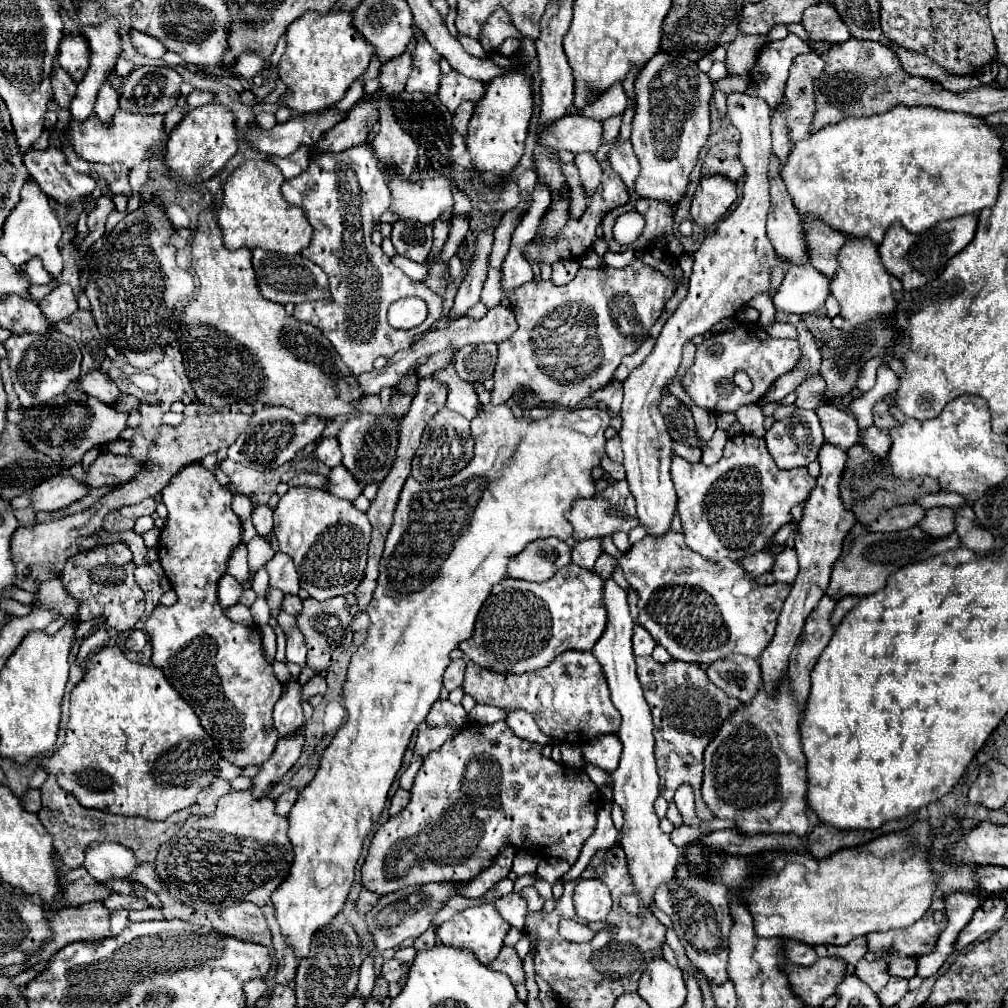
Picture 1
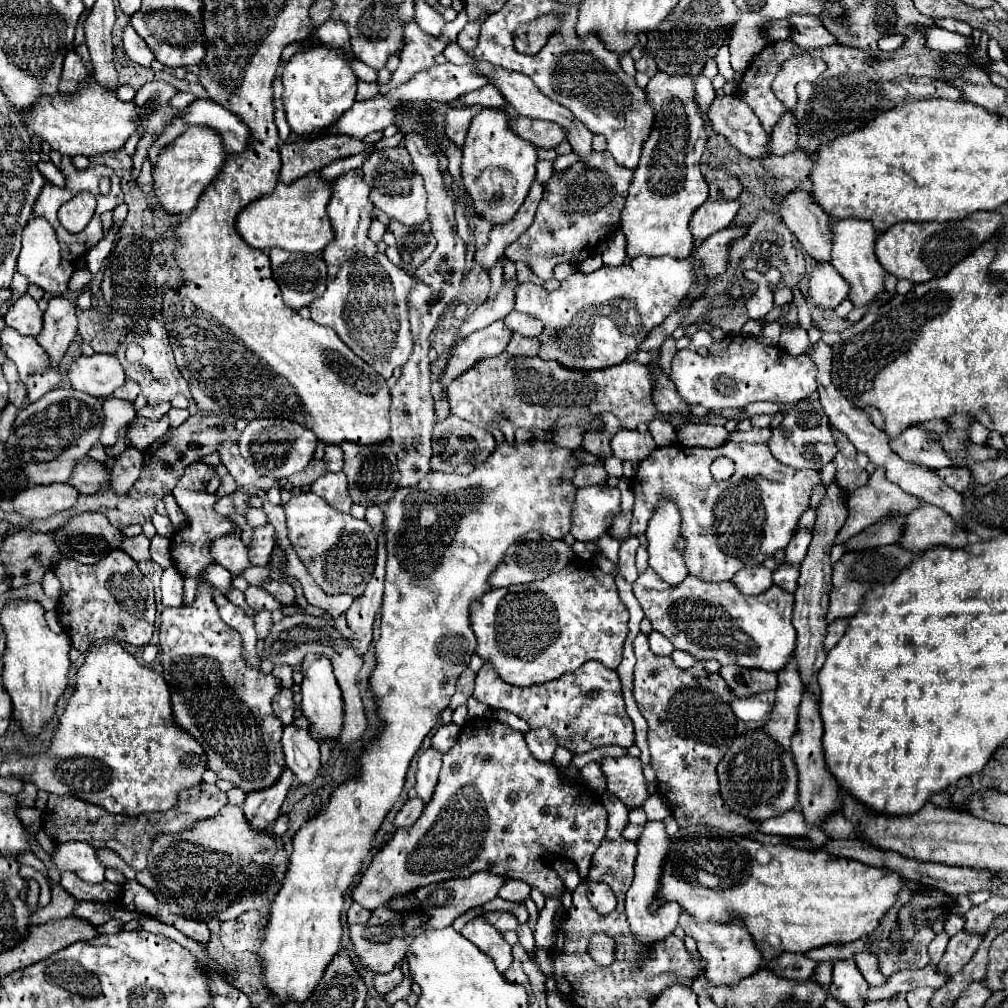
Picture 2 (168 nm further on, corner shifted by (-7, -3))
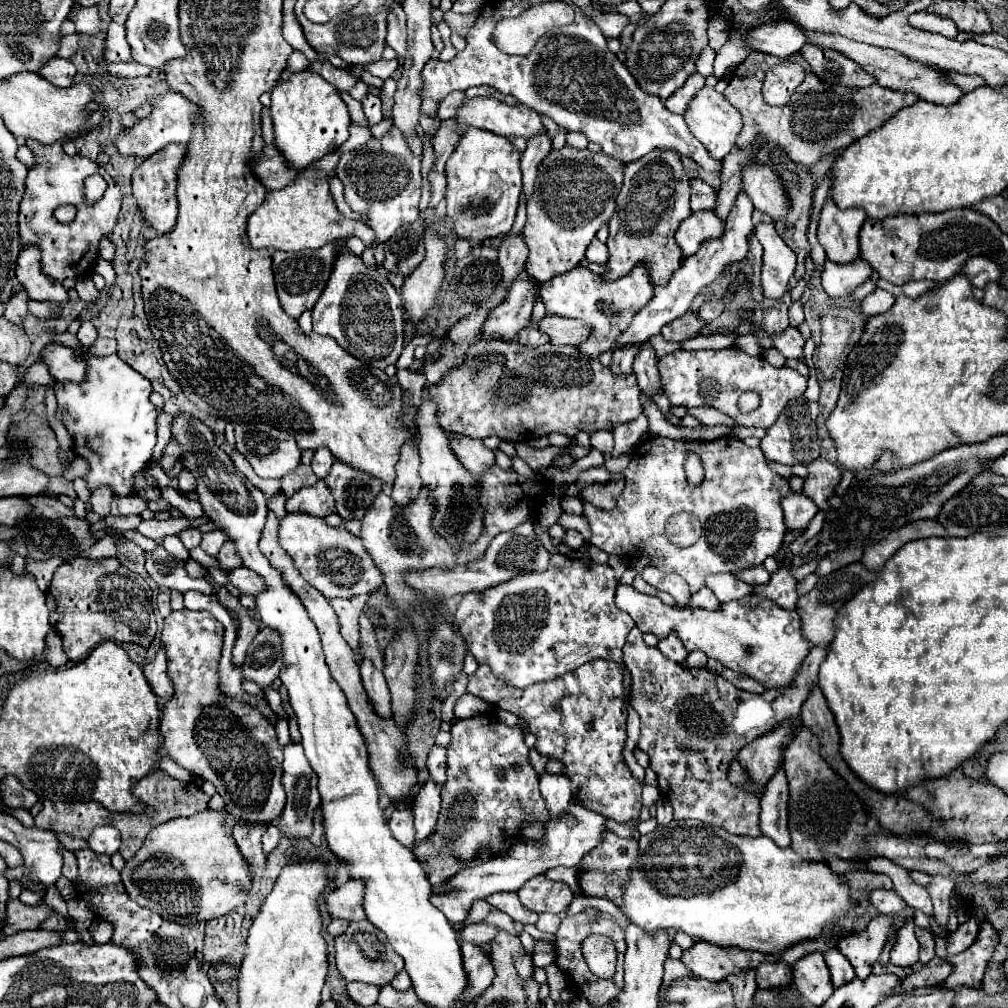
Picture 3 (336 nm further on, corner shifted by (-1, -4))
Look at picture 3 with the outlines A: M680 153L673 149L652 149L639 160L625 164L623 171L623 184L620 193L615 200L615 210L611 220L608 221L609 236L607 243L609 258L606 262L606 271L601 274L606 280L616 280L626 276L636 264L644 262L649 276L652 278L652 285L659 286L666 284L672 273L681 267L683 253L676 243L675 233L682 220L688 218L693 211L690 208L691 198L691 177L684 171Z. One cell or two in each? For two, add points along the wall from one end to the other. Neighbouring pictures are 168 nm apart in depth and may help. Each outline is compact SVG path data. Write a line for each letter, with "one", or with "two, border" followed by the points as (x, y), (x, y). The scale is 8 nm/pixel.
A: one

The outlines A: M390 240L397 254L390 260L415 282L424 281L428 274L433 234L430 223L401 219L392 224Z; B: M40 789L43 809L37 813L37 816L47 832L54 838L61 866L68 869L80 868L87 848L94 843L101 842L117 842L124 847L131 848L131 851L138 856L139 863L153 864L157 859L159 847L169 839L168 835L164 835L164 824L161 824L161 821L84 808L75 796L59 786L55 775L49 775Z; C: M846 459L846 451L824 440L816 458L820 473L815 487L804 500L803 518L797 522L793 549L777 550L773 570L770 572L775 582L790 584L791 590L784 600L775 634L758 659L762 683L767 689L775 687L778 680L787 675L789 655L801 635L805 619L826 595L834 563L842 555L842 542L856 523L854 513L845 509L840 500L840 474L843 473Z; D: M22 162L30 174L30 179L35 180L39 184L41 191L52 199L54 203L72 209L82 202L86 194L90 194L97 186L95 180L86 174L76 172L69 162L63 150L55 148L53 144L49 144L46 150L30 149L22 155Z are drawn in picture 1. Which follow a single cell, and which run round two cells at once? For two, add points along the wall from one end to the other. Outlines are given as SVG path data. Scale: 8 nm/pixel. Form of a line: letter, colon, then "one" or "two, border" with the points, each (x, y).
A: two, border (397, 253), (416, 262), (426, 263)
B: one
C: two, border (793, 549), (798, 564), (798, 572), (794, 577), (792, 585)
D: one

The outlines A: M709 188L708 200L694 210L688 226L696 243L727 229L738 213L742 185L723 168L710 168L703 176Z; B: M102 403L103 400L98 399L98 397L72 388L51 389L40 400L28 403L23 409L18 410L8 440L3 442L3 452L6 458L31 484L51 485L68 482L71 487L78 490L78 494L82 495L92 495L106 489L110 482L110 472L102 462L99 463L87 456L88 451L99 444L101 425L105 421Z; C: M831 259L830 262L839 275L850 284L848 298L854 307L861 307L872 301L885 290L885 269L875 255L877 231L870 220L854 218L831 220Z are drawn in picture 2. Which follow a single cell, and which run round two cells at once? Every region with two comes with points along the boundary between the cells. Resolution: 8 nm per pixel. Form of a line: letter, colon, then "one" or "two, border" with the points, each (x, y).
A: two, border (708, 200), (723, 199), (737, 200)
B: two, border (86, 456), (83, 455), (73, 465), (67, 481)
C: one

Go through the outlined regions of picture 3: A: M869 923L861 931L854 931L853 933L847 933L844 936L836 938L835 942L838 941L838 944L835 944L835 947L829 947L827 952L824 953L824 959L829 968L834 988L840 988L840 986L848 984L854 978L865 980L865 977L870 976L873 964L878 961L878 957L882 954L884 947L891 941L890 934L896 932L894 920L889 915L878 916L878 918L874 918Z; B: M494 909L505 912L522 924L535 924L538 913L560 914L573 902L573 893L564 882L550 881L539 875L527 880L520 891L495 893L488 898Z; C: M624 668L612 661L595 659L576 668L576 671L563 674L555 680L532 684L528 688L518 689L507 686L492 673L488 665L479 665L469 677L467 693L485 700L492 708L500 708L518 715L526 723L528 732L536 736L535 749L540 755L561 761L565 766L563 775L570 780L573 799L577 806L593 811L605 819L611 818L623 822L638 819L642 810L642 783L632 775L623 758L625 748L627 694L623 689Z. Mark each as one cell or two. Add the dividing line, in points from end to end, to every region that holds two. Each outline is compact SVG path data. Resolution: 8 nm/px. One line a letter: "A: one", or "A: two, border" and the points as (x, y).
A: two, border (835, 946), (847, 959), (857, 977)
B: two, border (517, 891), (519, 901), (537, 913)
C: one

